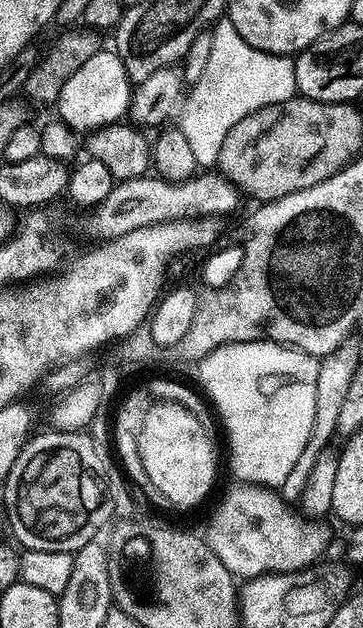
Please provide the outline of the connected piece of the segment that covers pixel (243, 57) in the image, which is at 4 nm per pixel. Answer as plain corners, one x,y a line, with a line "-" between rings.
226,16
210,27
213,36
213,48
209,52
209,60
205,64
205,72
201,72
201,80
197,80
186,91
182,102
187,106
187,114
177,114
177,129
181,133
187,130
186,142
193,151
194,159
199,168
211,168
218,163
221,144
225,144
225,136
229,136
229,128
237,124
245,116
257,112
266,106
276,106
285,100
296,97
295,63
290,57
282,54
267,54
263,50
253,48
233,28
233,20

